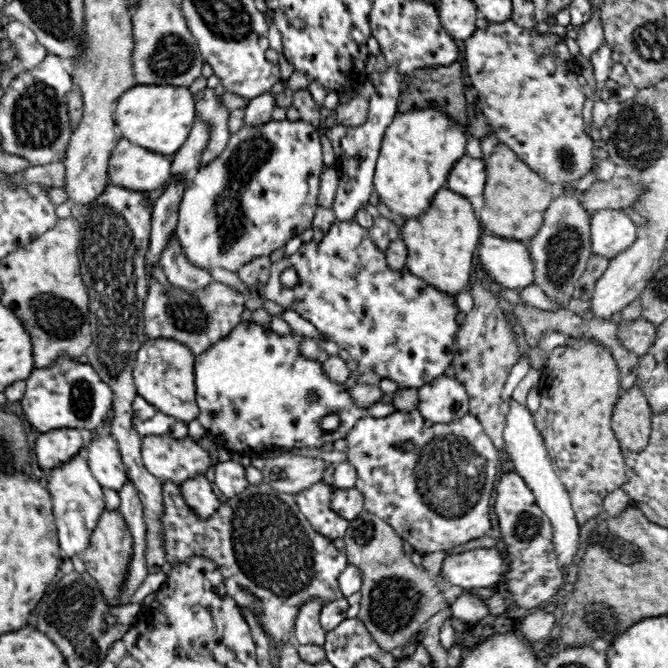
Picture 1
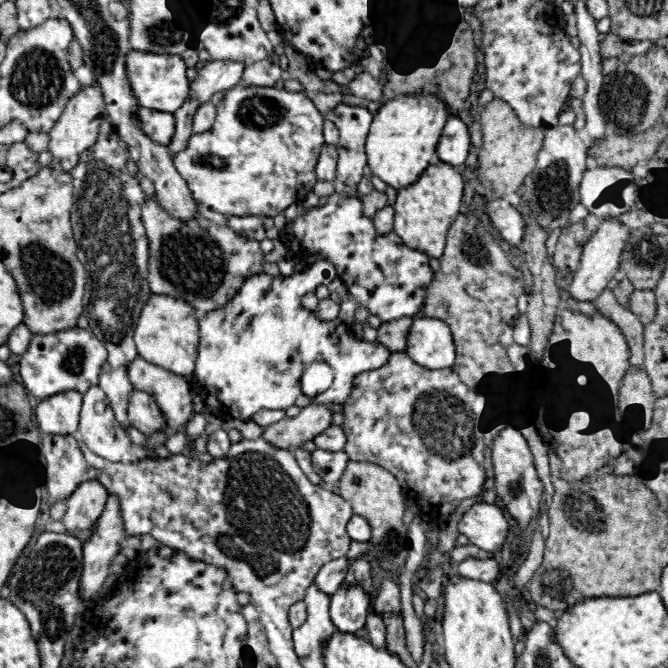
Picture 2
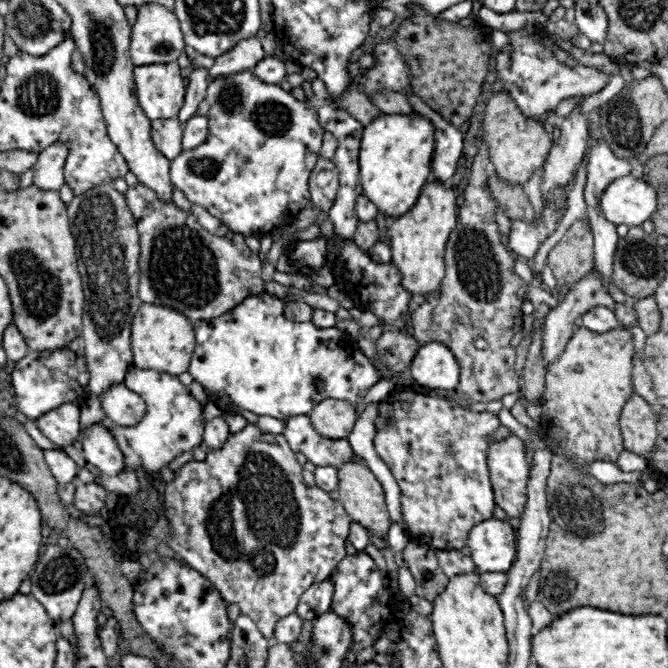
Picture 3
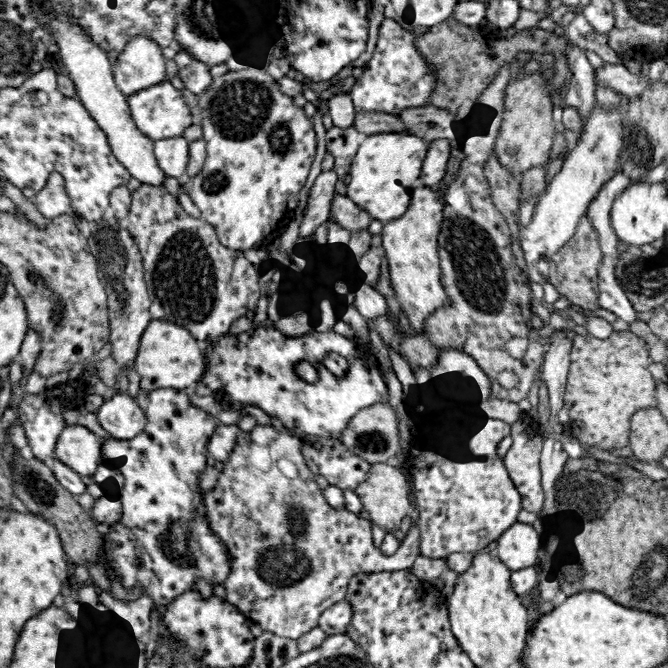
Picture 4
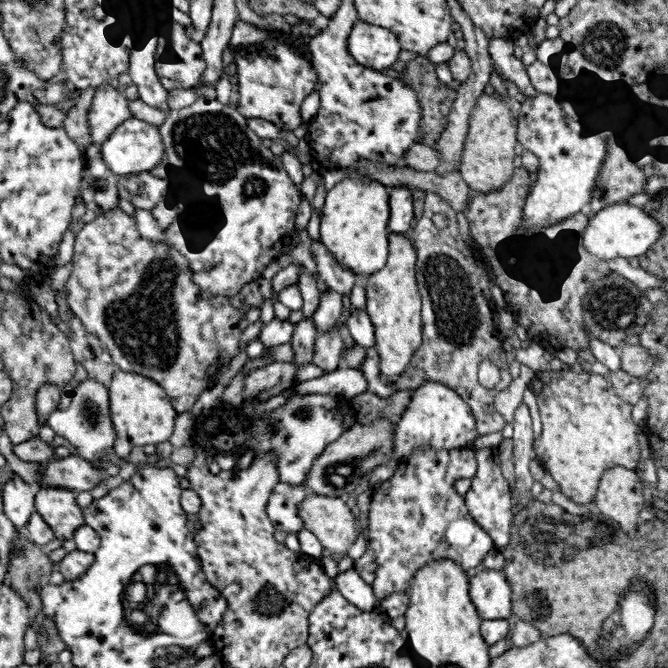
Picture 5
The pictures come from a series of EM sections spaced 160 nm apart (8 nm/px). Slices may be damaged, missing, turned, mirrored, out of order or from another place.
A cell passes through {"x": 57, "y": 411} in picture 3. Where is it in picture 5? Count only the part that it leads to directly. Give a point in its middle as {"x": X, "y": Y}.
{"x": 58, "y": 508}

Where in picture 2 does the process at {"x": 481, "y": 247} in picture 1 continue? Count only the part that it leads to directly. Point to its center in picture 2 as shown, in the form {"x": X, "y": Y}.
{"x": 508, "y": 223}

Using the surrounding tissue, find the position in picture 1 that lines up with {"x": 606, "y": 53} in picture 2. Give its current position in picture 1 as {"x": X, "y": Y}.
{"x": 617, "y": 96}

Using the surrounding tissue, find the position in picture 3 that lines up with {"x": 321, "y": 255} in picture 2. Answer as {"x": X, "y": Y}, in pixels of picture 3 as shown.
{"x": 312, "y": 270}

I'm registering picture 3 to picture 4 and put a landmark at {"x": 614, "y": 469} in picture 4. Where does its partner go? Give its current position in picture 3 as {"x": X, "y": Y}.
{"x": 606, "y": 481}

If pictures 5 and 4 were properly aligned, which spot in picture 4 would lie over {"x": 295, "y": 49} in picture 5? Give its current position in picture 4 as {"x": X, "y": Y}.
{"x": 345, "y": 10}

